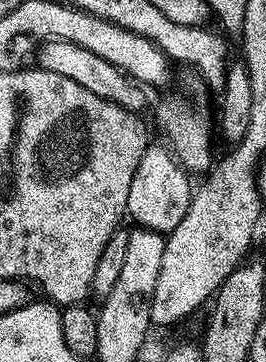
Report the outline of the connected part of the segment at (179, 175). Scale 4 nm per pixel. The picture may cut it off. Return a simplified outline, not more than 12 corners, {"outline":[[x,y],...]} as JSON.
{"outline":[[146,145],[127,194],[136,225],[183,222],[190,177],[166,145]]}

